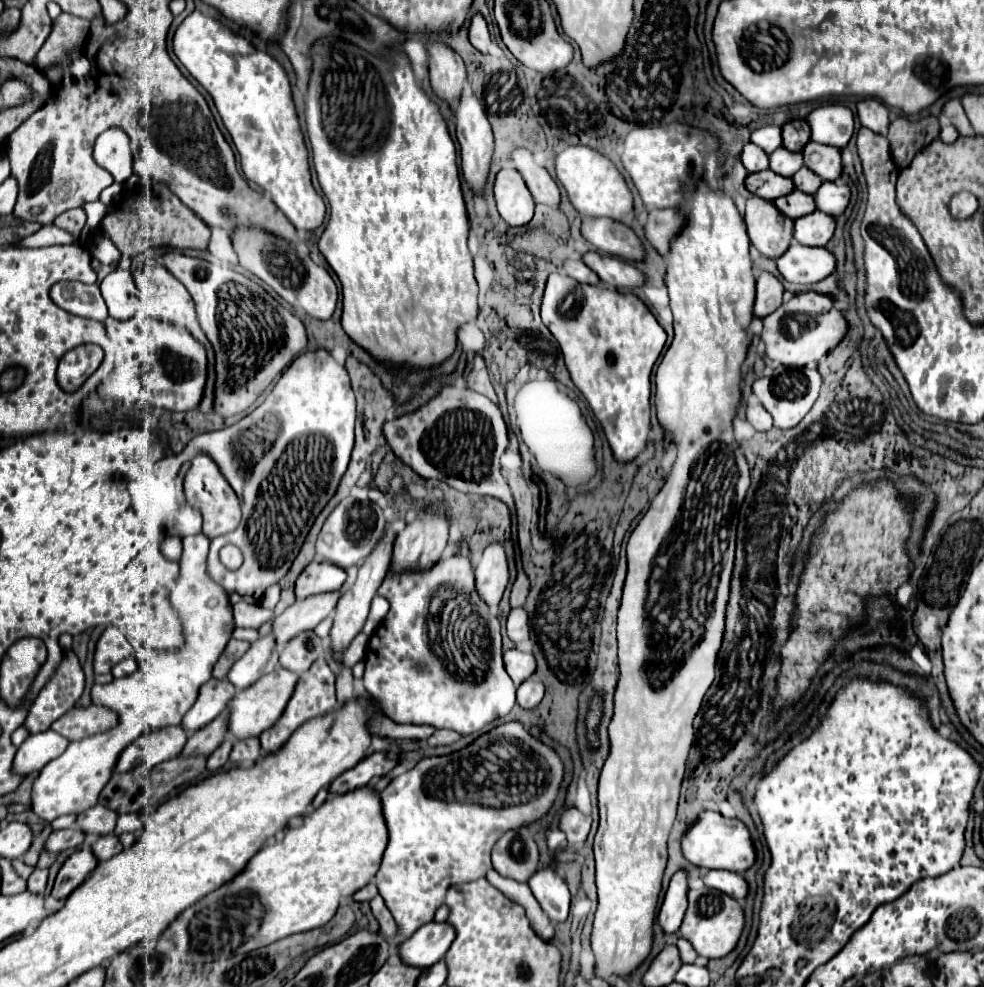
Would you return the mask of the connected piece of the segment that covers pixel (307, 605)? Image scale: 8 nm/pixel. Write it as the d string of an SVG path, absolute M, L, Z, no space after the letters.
M342 589L312 595L312 597L306 597L302 601L296 601L294 605L290 605L274 621L274 637L276 637L278 647L288 643L288 639L292 639L292 635L314 629L322 619L326 619L334 611L340 595L342 595Z

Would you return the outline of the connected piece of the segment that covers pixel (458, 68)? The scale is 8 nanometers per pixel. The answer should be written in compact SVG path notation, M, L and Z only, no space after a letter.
M428 45L430 55L430 85L434 95L448 105L454 105L460 99L466 83L466 67L458 53L446 45Z

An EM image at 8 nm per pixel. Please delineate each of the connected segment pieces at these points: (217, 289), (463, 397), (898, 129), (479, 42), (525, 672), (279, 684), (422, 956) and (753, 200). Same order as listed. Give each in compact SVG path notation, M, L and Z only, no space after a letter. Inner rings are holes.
M170 251L162 259L164 259L164 265L168 267L168 271L192 295L192 299L196 303L200 325L202 325L206 337L214 345L214 351L216 351L216 403L214 403L214 411L220 413L222 417L246 411L266 391L266 387L270 385L270 379L274 381L276 375L280 375L282 369L288 367L296 355L306 351L308 341L306 341L306 329L304 329L302 321L296 315L292 315L288 309L284 309L284 307L280 309L280 303L274 301L274 297L268 291L264 291L258 283L254 283L252 279L244 277L238 271L210 263L206 259L182 255L178 251Z
M446 387L442 395L406 417L406 429L396 431L396 419L382 425L386 443L408 467L426 479L440 479L462 493L492 495L514 507L510 487L500 475L500 455L508 447L508 427L496 403L484 395Z
M930 115L918 121L910 121L906 117L898 117L890 123L888 131L888 141L890 141L890 151L894 161L900 167L906 167L914 155L932 143L940 135L940 123L938 117Z
M474 15L472 17L472 25L470 25L470 43L482 51L488 53L488 45L490 45L490 33L488 33L488 25L484 21L482 15Z
M508 649L504 653L504 665L506 665L506 671L512 677L514 685L518 687L522 681L526 681L534 673L536 659L532 653L524 653L520 649Z
M276 667L276 671L264 675L252 687L240 691L228 705L228 717L230 717L228 731L230 731L230 735L234 735L236 739L246 739L252 735L260 735L262 731L272 727L272 723L278 721L288 699L292 697L296 683L298 683L298 675L294 671L288 671L284 667Z
M430 921L402 943L400 957L414 967L430 967L446 955L454 939L456 931L450 923Z
M750 197L746 201L746 215L744 215L748 237L752 245L766 257L778 259L790 247L794 221L782 215L772 201L762 197Z

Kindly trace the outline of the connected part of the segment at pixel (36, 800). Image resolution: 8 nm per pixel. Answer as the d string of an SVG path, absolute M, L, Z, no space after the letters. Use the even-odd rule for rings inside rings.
M194 535L184 537L182 543L184 553L178 563L180 573L168 599L180 617L184 645L176 651L140 651L142 655L138 655L138 671L134 675L92 687L92 703L114 711L118 715L118 723L104 733L72 741L60 757L40 771L32 789L32 809L38 817L54 821L60 815L78 815L94 807L100 791L112 777L112 769L120 753L148 731L180 725L186 711L194 705L200 685L212 677L212 667L234 631L232 605L226 591L212 581L206 571L210 539L206 535Z

